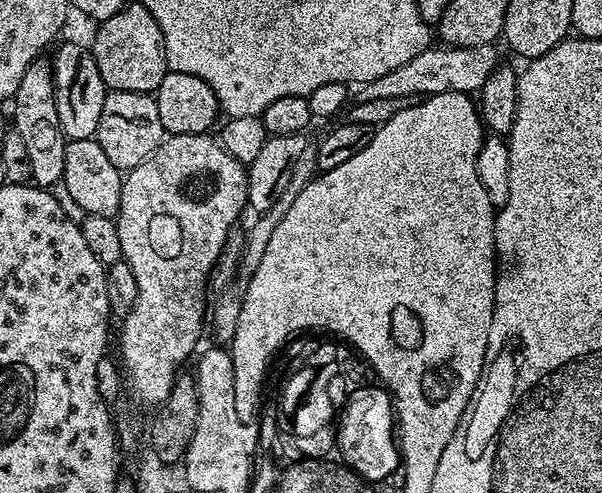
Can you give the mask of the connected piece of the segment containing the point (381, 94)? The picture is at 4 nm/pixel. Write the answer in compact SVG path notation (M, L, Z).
M483 44L473 48L454 48L451 46L430 46L418 58L410 58L410 62L398 66L398 70L390 70L390 74L382 74L382 78L374 78L369 84L359 89L361 101L380 98L406 98L407 95L427 98L446 94L447 92L479 93L480 88L490 78L490 74L498 66L496 60L496 44Z

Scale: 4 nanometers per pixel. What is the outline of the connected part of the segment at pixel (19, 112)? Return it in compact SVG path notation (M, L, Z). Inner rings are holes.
M37 58L30 66L26 66L26 74L22 74L22 82L18 82L18 90L11 104L12 120L16 123L13 124L14 131L22 134L22 142L26 145L30 158L31 183L36 186L61 183L64 178L66 137L60 131L56 105L56 83L52 77L52 65L47 59Z

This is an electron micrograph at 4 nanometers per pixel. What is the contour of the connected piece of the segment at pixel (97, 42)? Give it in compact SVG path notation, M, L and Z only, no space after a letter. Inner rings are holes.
M130 2L118 14L99 21L96 37L90 43L90 51L102 74L105 89L114 92L155 93L156 87L168 71L164 39L154 14L138 2Z

